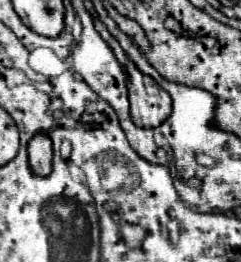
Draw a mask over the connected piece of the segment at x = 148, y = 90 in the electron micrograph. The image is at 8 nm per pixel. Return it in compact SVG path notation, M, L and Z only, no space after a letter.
M132 61L126 65L126 83L130 97L130 115L138 127L158 127L172 111L170 95Z

